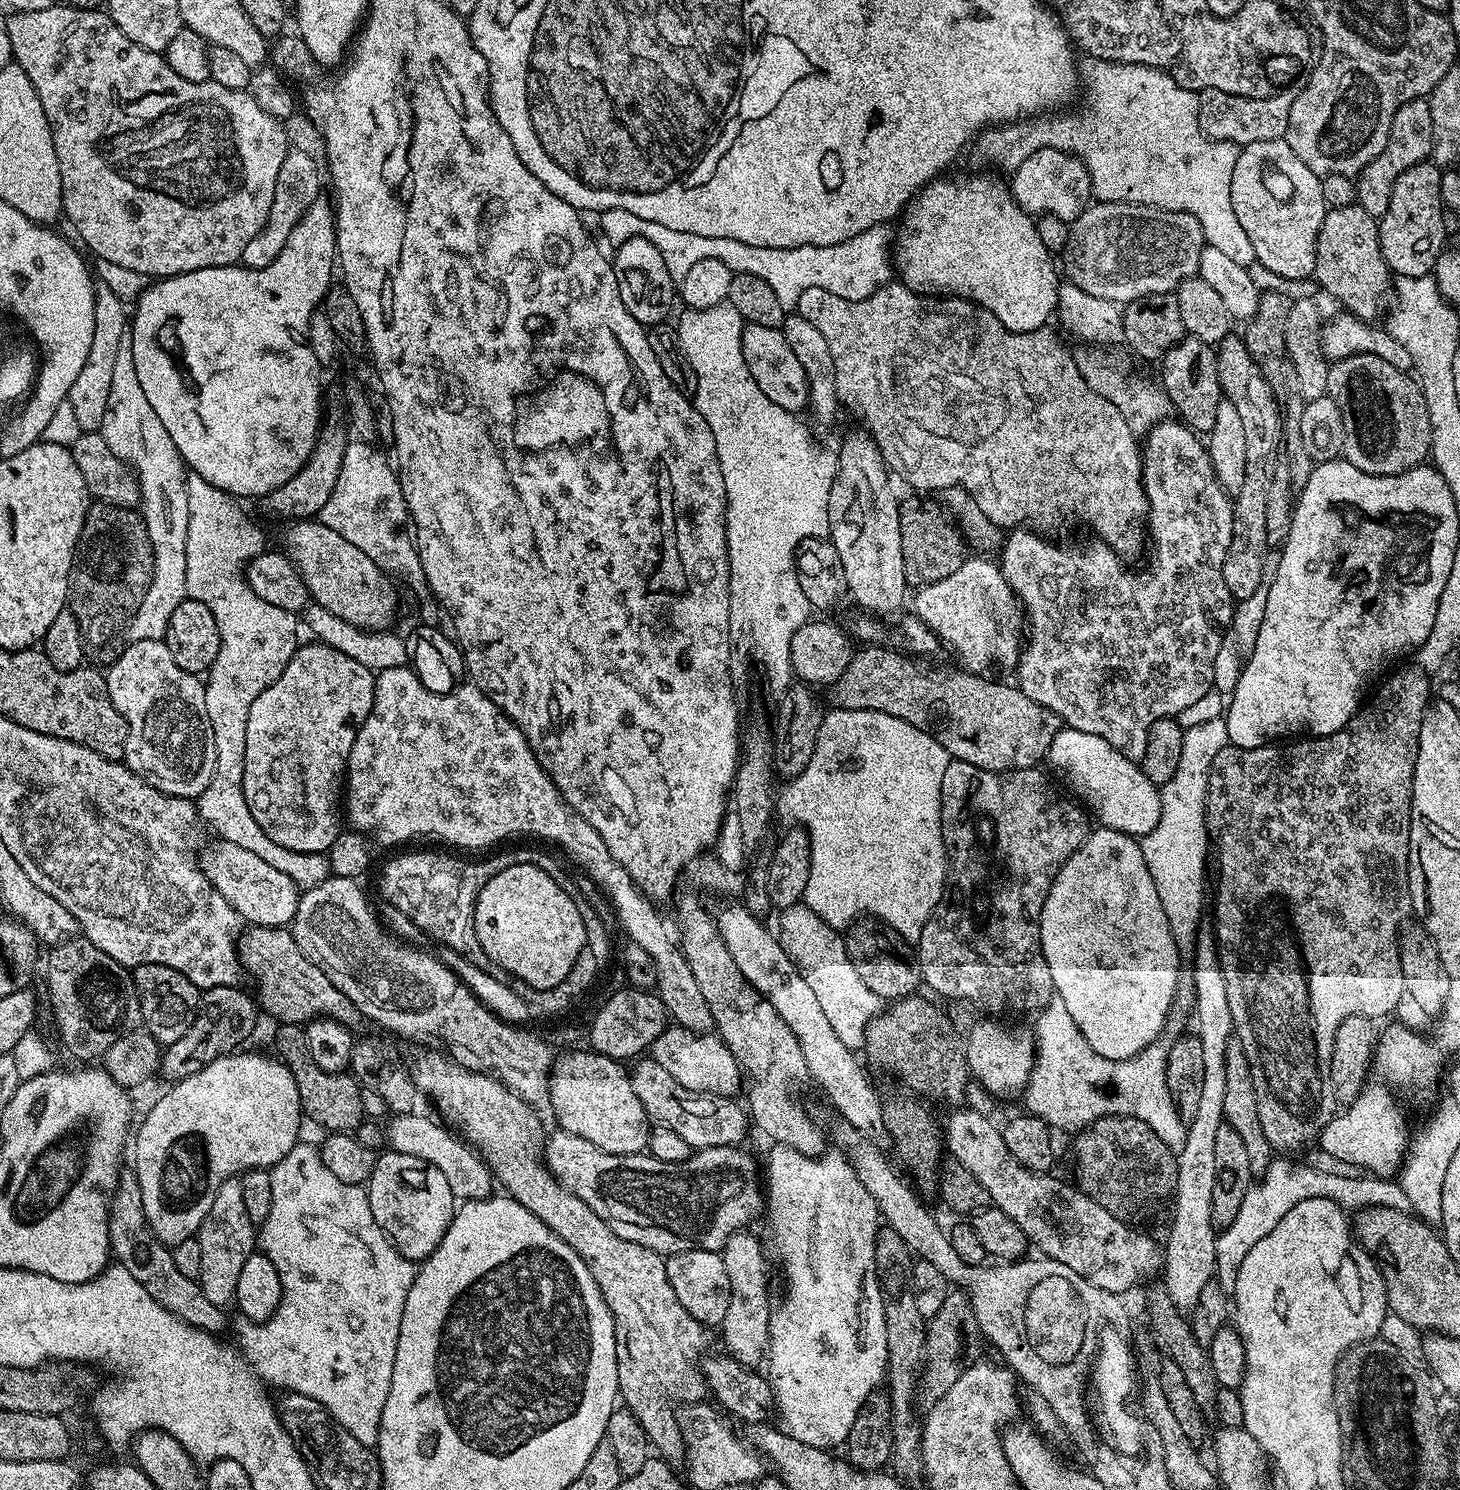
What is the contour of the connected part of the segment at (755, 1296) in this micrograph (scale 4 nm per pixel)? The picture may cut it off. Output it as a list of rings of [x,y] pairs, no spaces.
[[[752,1230],[735,1232],[728,1239],[722,1255],[726,1274],[730,1278],[730,1307],[726,1309],[726,1318],[718,1326],[718,1332],[724,1335],[727,1355],[733,1356],[747,1368],[755,1369],[756,1363],[765,1359],[768,1341],[772,1338],[774,1308],[772,1296],[768,1293],[768,1260],[764,1257],[759,1238]]]

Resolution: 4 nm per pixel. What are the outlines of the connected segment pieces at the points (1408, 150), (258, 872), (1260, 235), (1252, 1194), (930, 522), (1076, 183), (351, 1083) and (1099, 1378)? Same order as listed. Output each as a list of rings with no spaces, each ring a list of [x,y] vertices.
[[[1427,99],[1411,100],[1398,106],[1398,114],[1394,114],[1394,122],[1390,126],[1390,134],[1386,138],[1386,146],[1382,146],[1382,154],[1374,158],[1355,177],[1356,203],[1366,214],[1381,217],[1386,214],[1386,206],[1390,206],[1390,194],[1394,190],[1394,182],[1410,166],[1425,163],[1432,155],[1434,146],[1434,121],[1430,119],[1430,106]]]
[[[219,838],[213,841],[213,844],[205,846],[204,853],[198,859],[199,867],[204,869],[214,890],[218,890],[222,898],[226,898],[226,902],[238,913],[241,921],[263,928],[291,925],[300,901],[301,889],[296,887],[290,874],[282,874],[282,870],[270,866],[270,862],[258,858],[258,854],[242,850],[242,846],[234,846],[234,842]]]
[[[1287,139],[1254,142],[1253,144],[1245,144],[1240,148],[1238,162],[1234,162],[1234,178],[1230,178],[1230,202],[1234,206],[1234,218],[1238,218],[1238,226],[1242,226],[1242,230],[1246,230],[1246,235],[1250,237],[1250,243],[1254,245],[1256,264],[1259,267],[1264,267],[1266,271],[1273,272],[1274,275],[1281,276],[1284,280],[1304,280],[1307,276],[1309,279],[1315,273],[1316,239],[1318,238],[1318,230],[1324,221],[1326,205],[1322,198],[1320,177],[1316,175],[1314,170],[1310,170],[1310,166],[1306,166],[1306,162],[1302,162],[1302,158],[1298,158],[1298,154],[1294,154],[1294,150],[1290,150]]]
[[[1273,1159],[1267,1170],[1259,1177],[1258,1182],[1253,1183],[1252,1187],[1248,1189],[1246,1198],[1242,1198],[1242,1206],[1239,1207],[1238,1214],[1234,1214],[1234,1222],[1223,1225],[1222,1231],[1217,1235],[1216,1246],[1250,1246],[1250,1249],[1252,1249],[1254,1242],[1261,1240],[1262,1234],[1265,1234],[1265,1232],[1262,1232],[1262,1218],[1268,1218],[1268,1220],[1272,1218],[1273,1226],[1278,1226],[1278,1222],[1282,1218],[1286,1218],[1286,1214],[1290,1214],[1290,1210],[1294,1210],[1294,1206],[1298,1206],[1298,1202],[1306,1202],[1306,1198],[1326,1198],[1332,1200],[1335,1204],[1339,1204],[1345,1210],[1386,1206],[1390,1210],[1412,1212],[1410,1198],[1406,1198],[1406,1190],[1402,1190],[1402,1186],[1395,1179],[1371,1174],[1339,1176],[1336,1172],[1319,1172],[1316,1168],[1306,1168],[1302,1164],[1291,1164],[1288,1160],[1291,1159]]]
[[[912,494],[909,500],[901,499],[898,514],[898,526],[902,534],[904,579],[911,587],[913,584],[913,589],[916,590],[946,578],[946,574],[954,574],[954,570],[958,570],[958,566],[962,566],[966,559],[964,548],[960,545],[961,537],[953,521],[943,511],[940,513],[938,509],[923,504],[919,499],[923,500],[916,494]]]
[[[1043,148],[1026,158],[1010,176],[1012,196],[1020,208],[1033,217],[1054,214],[1069,222],[1079,218],[1093,199],[1094,189],[1088,167],[1079,156],[1071,152]]]
[[[280,1024],[276,1032],[276,1048],[279,1059],[290,1070],[294,1082],[298,1086],[298,1098],[305,1117],[308,1116],[316,1124],[328,1128],[329,1133],[355,1133],[357,1126],[366,1119],[362,1106],[361,1085],[355,1076],[347,1071],[327,1072],[314,1062],[314,1054],[310,1054],[310,1046],[306,1042],[303,1027],[298,1024]]]
[[[1114,1326],[1105,1327],[1098,1336],[1097,1353],[1090,1370],[1090,1392],[1094,1394],[1092,1418],[1098,1434],[1108,1447],[1115,1449],[1121,1457],[1134,1458],[1142,1450],[1142,1428],[1128,1408],[1134,1386],[1133,1349],[1118,1330]]]

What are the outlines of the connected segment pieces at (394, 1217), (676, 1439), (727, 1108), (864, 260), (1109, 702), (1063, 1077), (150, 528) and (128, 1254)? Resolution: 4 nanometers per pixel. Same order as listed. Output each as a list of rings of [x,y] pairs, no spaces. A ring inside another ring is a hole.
[[[391,1150],[381,1151],[366,1191],[374,1222],[378,1222],[380,1229],[407,1260],[427,1260],[452,1224],[454,1197],[450,1186],[444,1175],[430,1162],[422,1162],[422,1158]]]
[[[492,1080],[484,1084],[488,1095],[484,1113],[465,1122],[463,1139],[480,1153],[507,1195],[526,1206],[588,1263],[616,1323],[619,1399],[642,1422],[651,1447],[657,1448],[663,1459],[683,1461],[686,1449],[678,1412],[672,1404],[705,1399],[706,1381],[698,1361],[705,1355],[709,1329],[678,1302],[678,1294],[668,1281],[665,1257],[638,1246],[638,1242],[618,1238],[586,1202],[561,1186],[544,1159],[546,1136],[540,1133],[540,1124],[532,1113],[535,1111],[517,1092]]]
[[[651,1056],[641,1057],[636,1063],[630,1072],[634,1092],[642,1102],[645,1113],[651,1119],[653,1117],[655,1123],[677,1131],[694,1150],[719,1145],[735,1147],[744,1142],[742,1140],[750,1129],[750,1118],[745,1107],[736,1103],[738,1101],[733,1097],[686,1090]]]
[[[621,208],[606,209],[599,213],[598,220],[605,238],[612,243],[612,246],[619,246],[635,236],[654,242],[674,282],[684,280],[686,270],[690,270],[690,266],[702,262],[702,258],[713,256],[726,262],[726,266],[730,266],[733,274],[754,272],[760,275],[762,282],[768,283],[770,290],[778,294],[778,302],[782,302],[786,310],[795,309],[798,298],[802,298],[804,291],[815,288],[830,290],[830,294],[838,294],[838,298],[865,300],[889,283],[894,276],[894,264],[890,259],[890,232],[888,236],[889,229],[884,226],[871,228],[834,246],[767,248],[746,246],[746,242],[734,242],[734,238],[706,238],[702,234],[686,234],[682,230],[670,230],[667,226],[658,226],[658,222],[638,218],[638,214],[630,214],[630,210]]]
[[[1169,418],[1161,420],[1158,424],[1153,424],[1146,433],[1146,439],[1142,444],[1142,463],[1144,465],[1144,489],[1148,495],[1148,523],[1146,525],[1147,535],[1150,537],[1151,544],[1150,548],[1153,548],[1152,552],[1152,572],[1148,572],[1144,576],[1144,580],[1136,580],[1136,576],[1132,572],[1124,572],[1125,565],[1122,563],[1121,557],[1116,555],[1116,551],[1110,547],[1109,544],[1104,543],[1099,538],[1092,538],[1089,544],[1084,544],[1081,548],[1063,548],[1060,544],[1051,544],[1048,540],[1043,540],[1043,535],[1037,534],[1035,531],[1029,530],[1027,527],[1020,526],[1015,530],[1007,533],[1008,541],[1004,544],[1004,554],[998,558],[1000,566],[1000,573],[1006,578],[1006,582],[1014,590],[1017,600],[1020,601],[1023,611],[1026,613],[1026,624],[1032,627],[1032,633],[1027,633],[1026,636],[1026,647],[1023,649],[1020,657],[1020,663],[1016,665],[1014,669],[1014,675],[1017,676],[1018,687],[1020,691],[1026,694],[1026,698],[1030,698],[1034,702],[1038,702],[1038,706],[1042,706],[1046,710],[1050,710],[1056,716],[1059,716],[1061,721],[1067,727],[1073,728],[1074,730],[1082,730],[1086,734],[1094,734],[1098,738],[1102,738],[1106,742],[1110,742],[1110,746],[1114,746],[1114,750],[1118,750],[1118,754],[1122,754],[1128,760],[1139,761],[1142,758],[1142,754],[1145,753],[1146,748],[1146,734],[1150,730],[1150,726],[1154,726],[1154,722],[1163,720],[1165,718],[1176,718],[1182,710],[1186,710],[1186,706],[1194,706],[1194,702],[1198,702],[1198,698],[1202,698],[1202,694],[1213,691],[1212,686],[1212,675],[1214,674],[1214,658],[1218,654],[1218,650],[1222,645],[1226,643],[1226,636],[1224,636],[1224,627],[1232,620],[1232,607],[1234,607],[1234,601],[1230,590],[1226,590],[1226,582],[1222,578],[1222,566],[1226,562],[1226,554],[1230,550],[1230,538],[1232,537],[1232,505],[1233,501],[1230,499],[1229,493],[1225,492],[1224,487],[1218,482],[1218,478],[1214,474],[1214,466],[1210,462],[1208,457],[1208,449],[1205,441],[1201,439],[1197,433],[1193,432],[1187,424],[1181,422],[1176,418]]]
[[[1053,995],[1052,1000],[1039,1013],[1034,1027],[1036,1058],[1032,1070],[1032,1076],[1028,1080],[1027,1087],[1022,1092],[1022,1099],[1031,1115],[1047,1122],[1049,1128],[1076,1128],[1083,1130],[1094,1121],[1103,1116],[1133,1116],[1146,1122],[1158,1138],[1169,1142],[1180,1142],[1184,1139],[1186,1131],[1186,1120],[1178,1114],[1174,1102],[1168,1093],[1166,1086],[1166,1066],[1168,1065],[1169,1045],[1163,1042],[1151,1044],[1149,1048],[1143,1048],[1137,1056],[1131,1056],[1129,1060],[1111,1060],[1102,1058],[1082,1038],[1074,1018],[1070,1018],[1070,1010],[1066,1010],[1066,1002],[1062,998]]]
[[[124,335],[118,345],[118,356],[111,375],[110,392],[107,395],[105,416],[99,433],[106,446],[118,454],[136,474],[140,483],[140,502],[146,530],[150,534],[152,553],[156,561],[152,581],[142,598],[140,609],[127,621],[132,640],[163,637],[172,613],[172,605],[185,599],[186,588],[186,532],[187,532],[187,476],[186,465],[180,451],[174,446],[174,438],[166,434],[162,418],[154,414],[154,406],[146,399],[138,382],[138,370],[134,370],[132,337]]]
[[[121,1167],[116,1188],[109,1199],[108,1242],[115,1261],[126,1270],[130,1270],[130,1274],[134,1274],[134,1278],[142,1282],[142,1286],[146,1286],[146,1294],[150,1294],[150,1298],[166,1306],[168,1312],[173,1312],[192,1327],[200,1328],[204,1332],[220,1334],[227,1326],[225,1309],[219,1304],[210,1302],[210,1298],[202,1294],[197,1281],[186,1278],[186,1274],[179,1272],[178,1266],[174,1266],[172,1248],[162,1243],[148,1225],[146,1210],[142,1210],[142,1186],[138,1186],[135,1167]]]

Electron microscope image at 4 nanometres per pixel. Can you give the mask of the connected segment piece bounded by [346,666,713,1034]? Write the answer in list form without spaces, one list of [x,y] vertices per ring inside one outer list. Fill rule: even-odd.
[[[411,667],[387,668],[376,672],[372,714],[356,731],[354,746],[348,755],[346,773],[346,824],[351,831],[370,834],[380,844],[404,844],[415,836],[437,836],[456,848],[488,848],[507,836],[541,836],[557,844],[616,907],[616,916],[624,927],[624,936],[646,949],[656,967],[656,987],[664,1011],[681,1028],[707,1033],[713,1027],[710,1006],[698,990],[694,970],[681,952],[681,945],[668,933],[651,899],[618,866],[606,850],[606,842],[586,821],[568,807],[564,796],[548,777],[548,771],[532,753],[519,727],[503,715],[495,702],[471,682],[461,683],[452,692],[434,694],[422,686]]]

